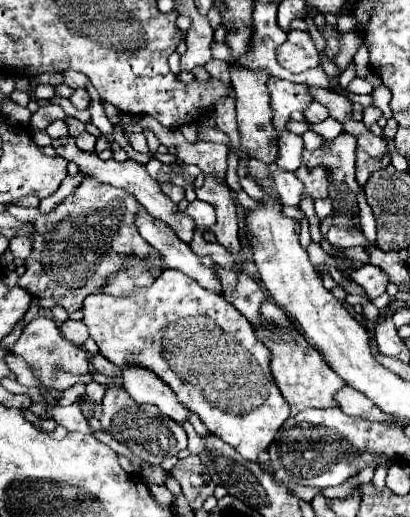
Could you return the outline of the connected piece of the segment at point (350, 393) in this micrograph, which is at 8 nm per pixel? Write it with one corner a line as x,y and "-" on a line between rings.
348,385
342,391
336,393
336,401
338,401
338,407
346,415
368,417
368,419
382,419
382,421
388,421
390,419
366,395
362,395
360,391
356,391
356,389
348,387

